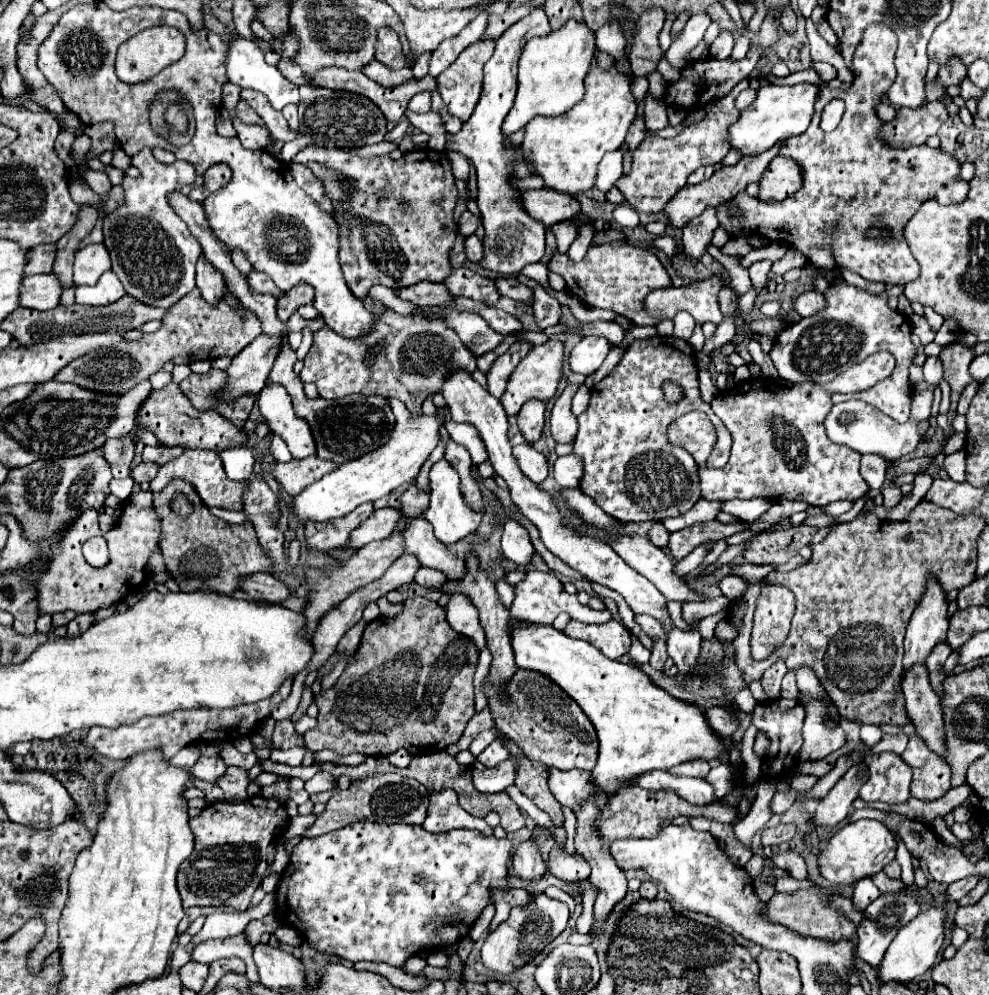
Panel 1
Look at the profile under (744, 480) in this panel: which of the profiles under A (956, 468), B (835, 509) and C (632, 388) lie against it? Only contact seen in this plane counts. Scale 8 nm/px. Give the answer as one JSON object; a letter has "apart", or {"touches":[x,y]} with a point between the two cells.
{"A":"apart","B":{"touches":[837,501]},"C":{"touches":[689,412]}}

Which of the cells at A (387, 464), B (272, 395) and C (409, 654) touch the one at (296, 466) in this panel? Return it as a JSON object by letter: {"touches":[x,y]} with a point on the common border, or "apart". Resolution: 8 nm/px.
{"A":{"touches":[312,483]},"B":{"touches":[304,457]},"C":"apart"}

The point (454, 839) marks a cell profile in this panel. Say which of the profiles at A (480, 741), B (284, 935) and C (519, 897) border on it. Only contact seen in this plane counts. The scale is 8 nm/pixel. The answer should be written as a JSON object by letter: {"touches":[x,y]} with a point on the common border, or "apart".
{"A":"apart","B":{"touches":[295,929]},"C":{"touches":[495,887]}}

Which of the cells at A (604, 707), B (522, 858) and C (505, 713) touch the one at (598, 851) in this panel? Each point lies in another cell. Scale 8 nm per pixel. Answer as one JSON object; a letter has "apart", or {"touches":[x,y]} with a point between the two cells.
{"A":{"touches":[599,786]},"B":"apart","C":{"touches":[570,769]}}

